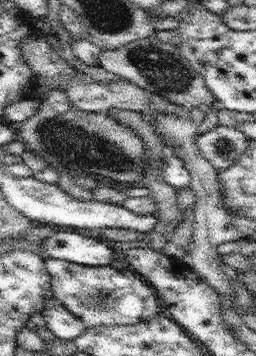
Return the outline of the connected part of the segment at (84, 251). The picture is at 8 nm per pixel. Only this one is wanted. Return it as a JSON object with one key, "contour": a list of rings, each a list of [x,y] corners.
{"contour":[[[56,232],[50,238],[42,240],[44,254],[50,258],[67,259],[88,265],[112,265],[118,257],[110,245],[76,232]]]}

